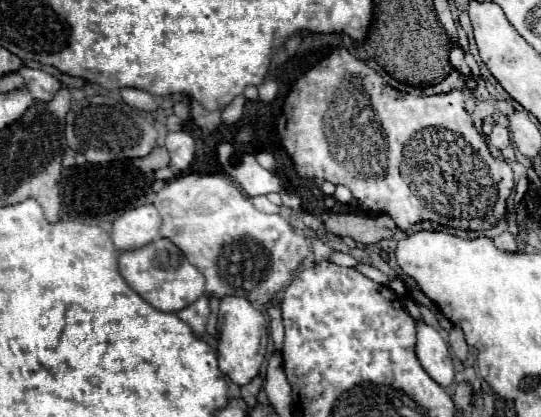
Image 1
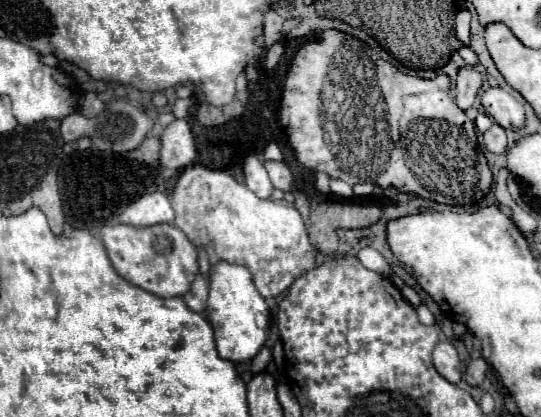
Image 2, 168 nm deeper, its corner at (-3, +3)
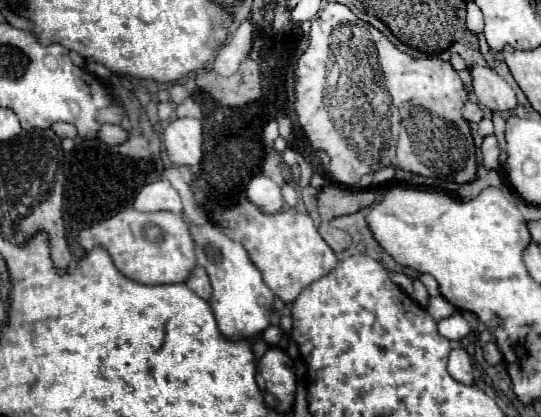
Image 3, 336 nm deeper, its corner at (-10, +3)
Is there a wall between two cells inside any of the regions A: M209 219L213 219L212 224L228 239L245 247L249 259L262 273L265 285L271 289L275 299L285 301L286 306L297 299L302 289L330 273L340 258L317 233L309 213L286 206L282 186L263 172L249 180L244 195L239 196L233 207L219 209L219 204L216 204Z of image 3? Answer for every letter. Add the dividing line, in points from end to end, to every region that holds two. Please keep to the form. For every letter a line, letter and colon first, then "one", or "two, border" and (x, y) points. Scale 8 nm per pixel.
A: two, border (244, 195), (267, 212), (274, 212), (285, 205)

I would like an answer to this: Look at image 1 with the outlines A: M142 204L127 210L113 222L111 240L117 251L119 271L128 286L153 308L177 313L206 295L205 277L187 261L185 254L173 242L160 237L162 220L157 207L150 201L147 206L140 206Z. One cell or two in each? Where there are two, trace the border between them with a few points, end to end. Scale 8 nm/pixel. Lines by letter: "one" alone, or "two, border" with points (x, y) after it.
A: two, border (159, 237), (136, 249), (117, 253)

